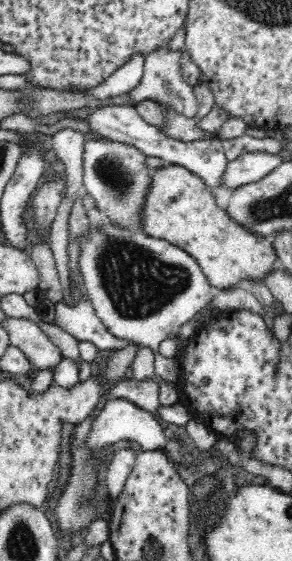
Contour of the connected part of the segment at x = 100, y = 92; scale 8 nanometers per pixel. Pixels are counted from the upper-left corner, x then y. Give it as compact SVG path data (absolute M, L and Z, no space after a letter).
M141 52L132 54L124 64L120 65L118 70L98 86L89 89L95 98L110 98L110 96L119 96L134 90L143 77L145 57Z

